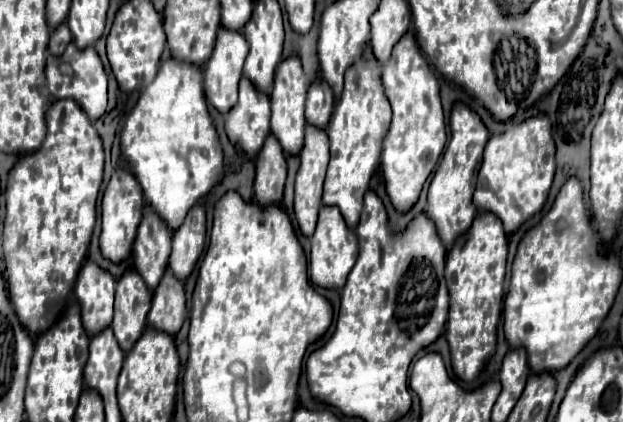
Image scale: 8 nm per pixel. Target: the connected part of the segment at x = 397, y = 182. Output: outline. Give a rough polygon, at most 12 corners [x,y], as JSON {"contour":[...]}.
{"contour":[[413,32],[383,66],[393,110],[381,172],[417,204],[447,142],[439,82]]}

